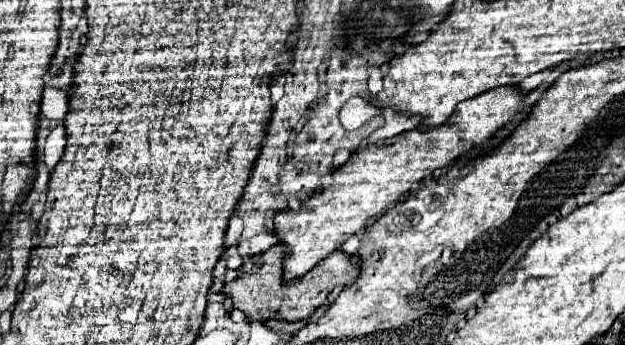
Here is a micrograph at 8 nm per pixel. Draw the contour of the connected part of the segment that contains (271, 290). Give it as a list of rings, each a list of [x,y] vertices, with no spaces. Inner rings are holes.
[[[275,245],[265,253],[255,255],[247,263],[243,263],[243,267],[237,271],[237,277],[227,281],[223,287],[223,293],[233,299],[233,309],[243,311],[249,321],[257,319],[267,321],[271,317],[299,321],[309,317],[315,309],[319,309],[333,289],[343,289],[353,285],[361,273],[359,263],[353,263],[353,255],[347,255],[343,251],[333,251],[327,259],[319,261],[303,277],[295,281],[285,281],[283,259],[285,259],[285,245]]]

